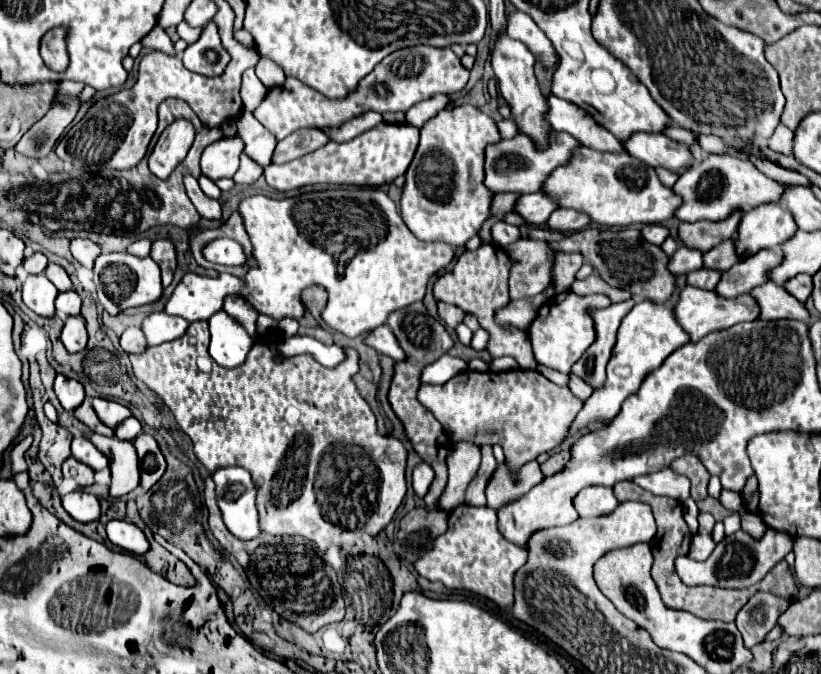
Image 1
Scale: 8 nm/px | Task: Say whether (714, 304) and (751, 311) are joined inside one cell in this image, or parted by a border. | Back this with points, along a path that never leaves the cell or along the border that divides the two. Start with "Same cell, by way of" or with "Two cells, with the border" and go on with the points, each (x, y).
Same cell, by way of (715, 314)

